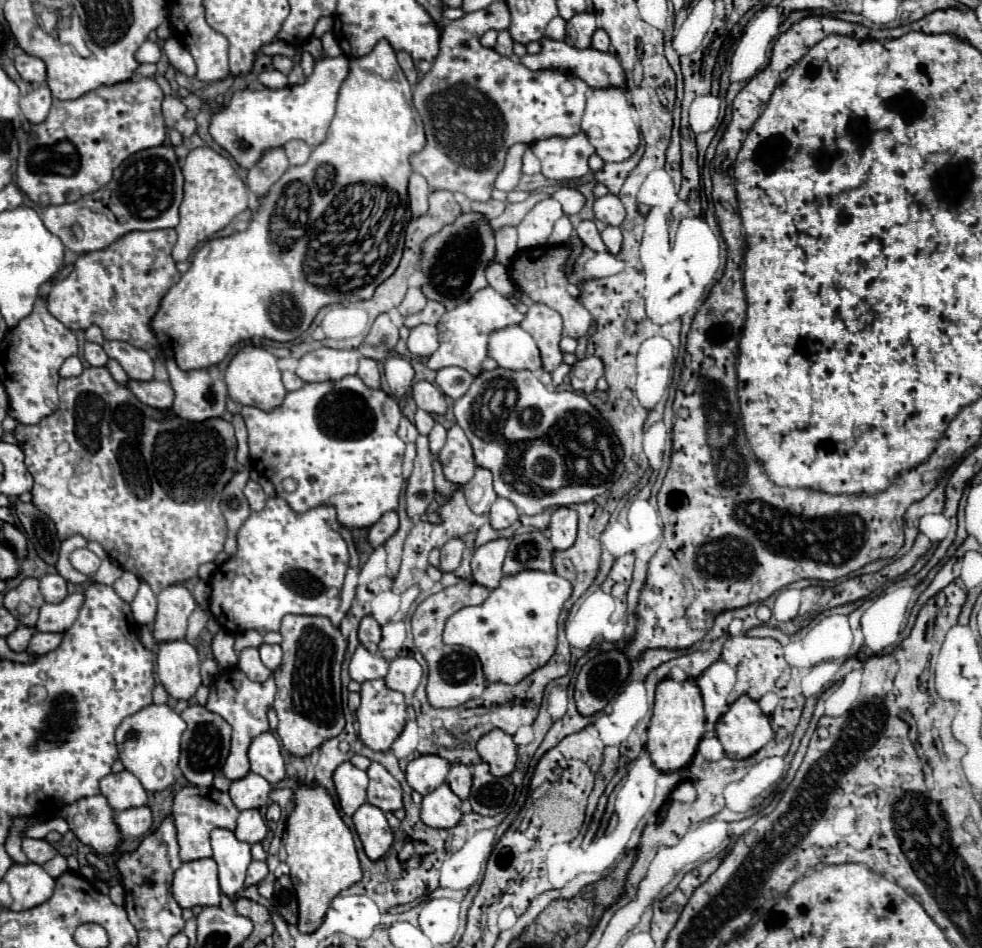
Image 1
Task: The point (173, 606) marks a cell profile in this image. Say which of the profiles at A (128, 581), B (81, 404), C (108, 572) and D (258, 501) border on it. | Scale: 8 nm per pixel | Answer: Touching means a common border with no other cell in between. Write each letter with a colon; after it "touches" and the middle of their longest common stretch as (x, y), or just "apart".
A: apart
B: touches (169, 586)
C: apart
D: apart

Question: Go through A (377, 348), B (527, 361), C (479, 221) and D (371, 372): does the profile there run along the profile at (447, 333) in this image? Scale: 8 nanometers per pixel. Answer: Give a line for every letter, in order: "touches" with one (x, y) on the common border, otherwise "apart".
A: apart
B: touches (494, 330)
C: touches (467, 300)
D: apart

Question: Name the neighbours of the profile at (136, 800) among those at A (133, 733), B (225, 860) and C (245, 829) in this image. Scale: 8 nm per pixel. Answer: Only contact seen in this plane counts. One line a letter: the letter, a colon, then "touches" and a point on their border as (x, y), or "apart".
A: touches (137, 778)
B: apart
C: apart

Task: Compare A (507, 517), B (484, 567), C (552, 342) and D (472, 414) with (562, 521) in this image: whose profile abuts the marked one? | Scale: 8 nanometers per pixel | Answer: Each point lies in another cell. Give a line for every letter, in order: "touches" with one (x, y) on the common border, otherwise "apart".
A: apart
B: apart
C: apart
D: touches (563, 506)

